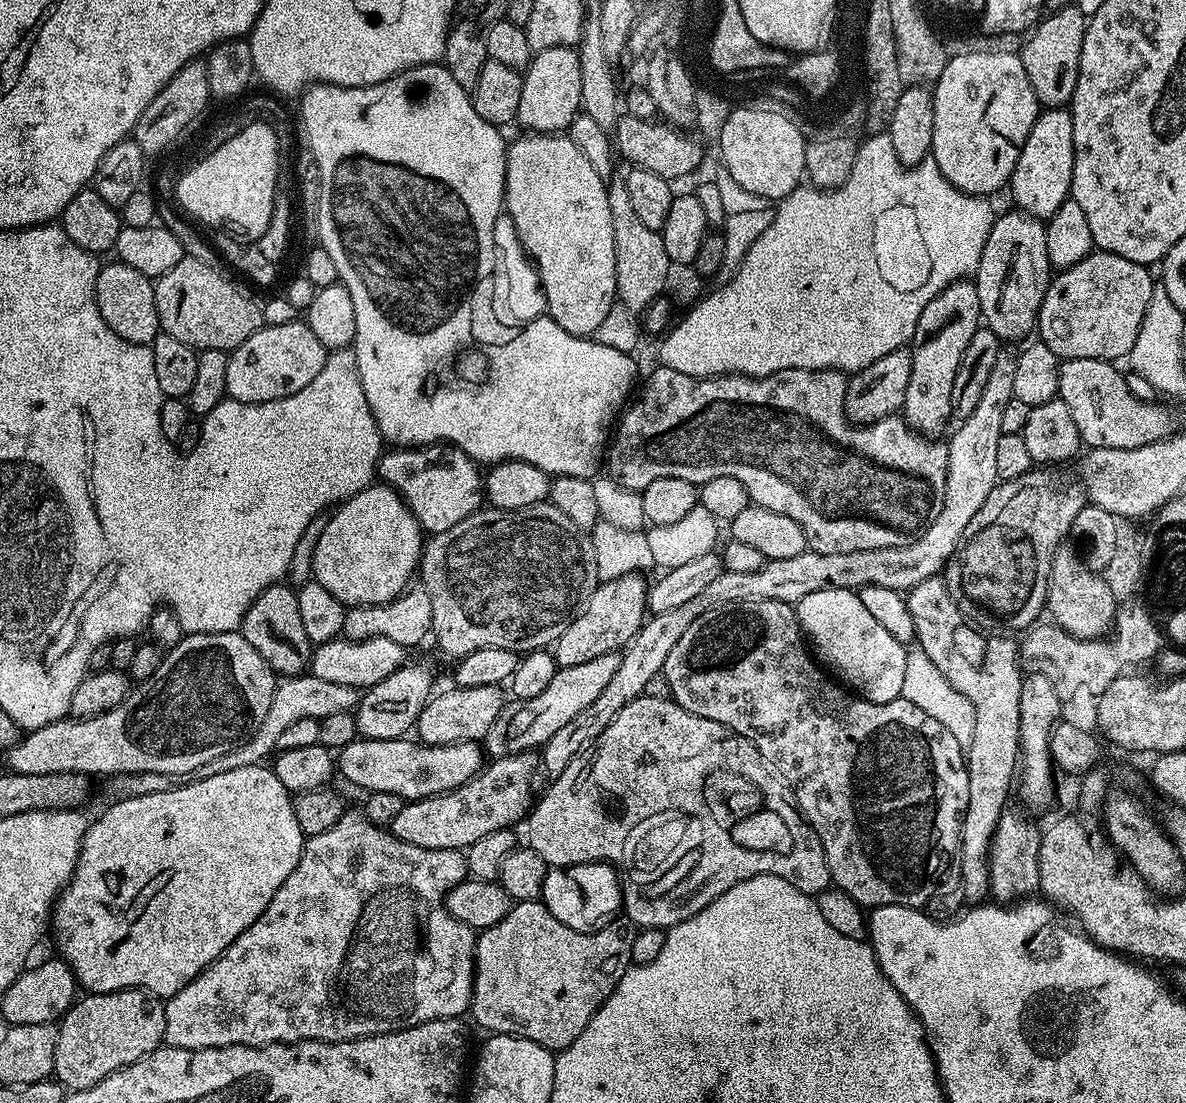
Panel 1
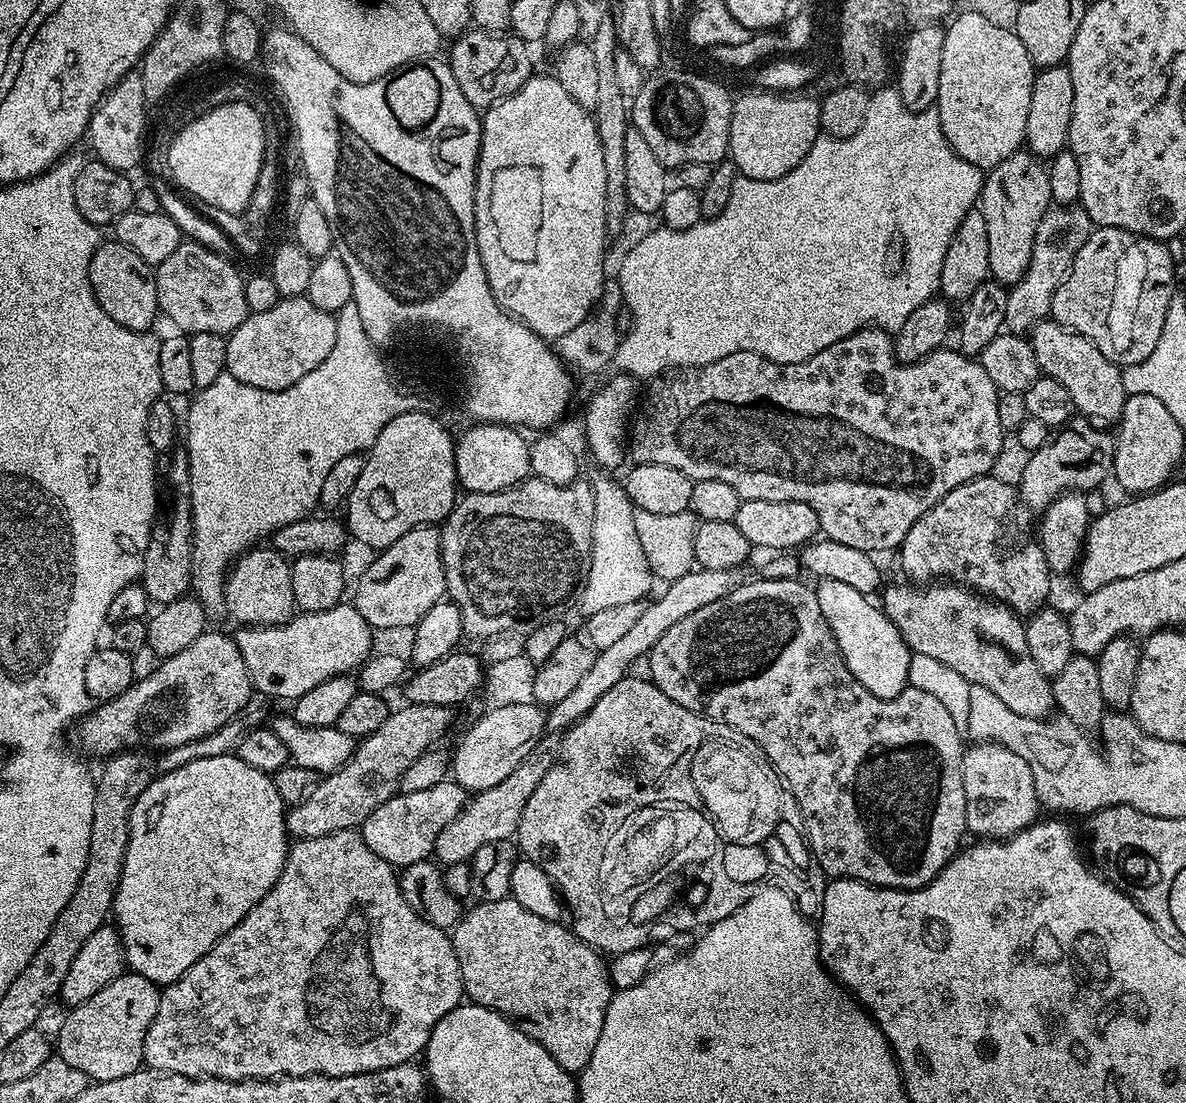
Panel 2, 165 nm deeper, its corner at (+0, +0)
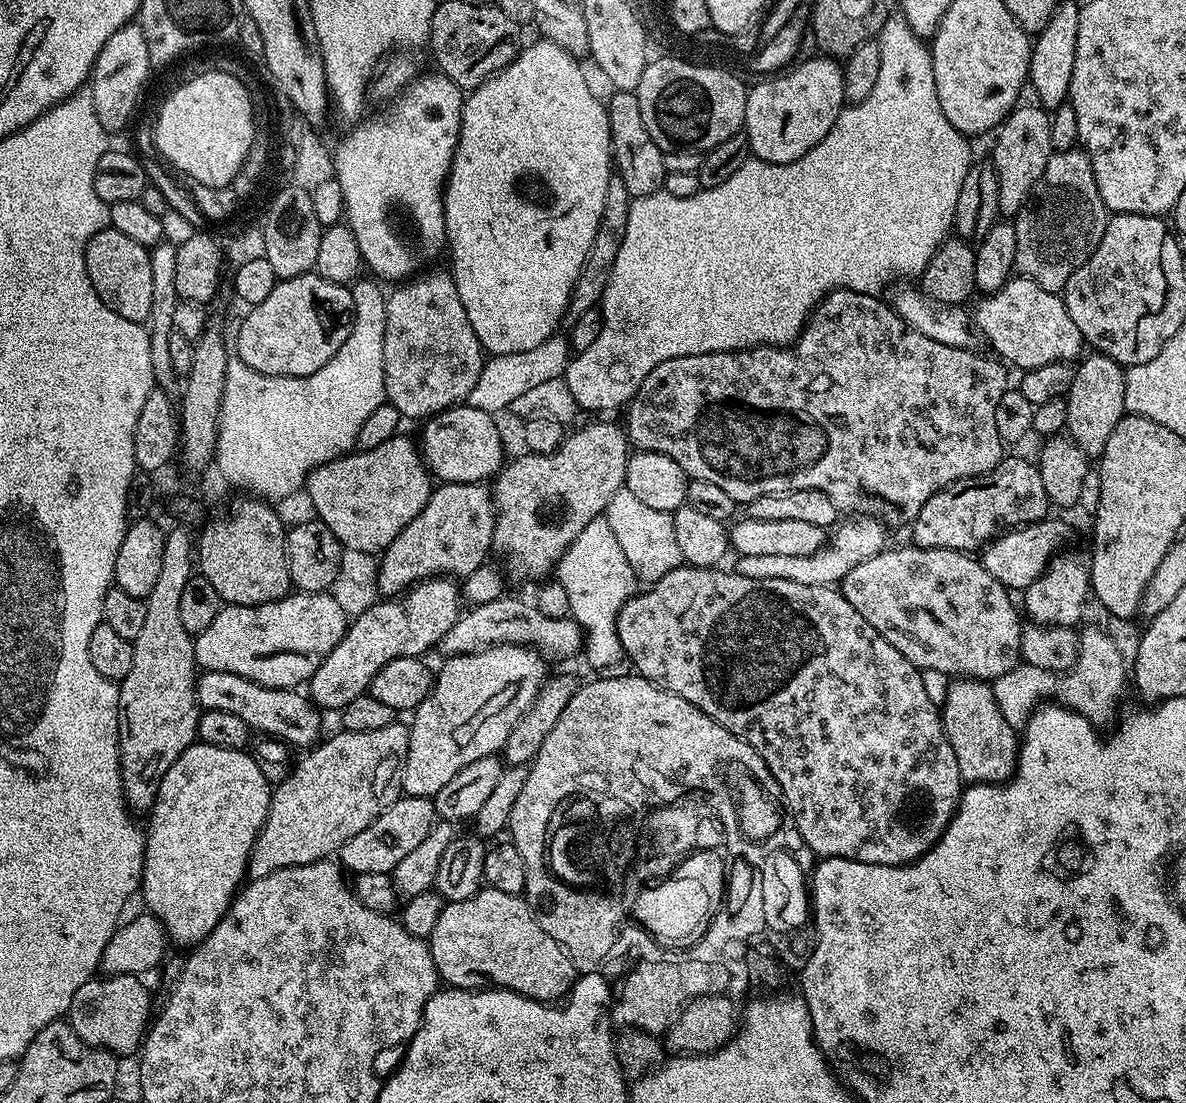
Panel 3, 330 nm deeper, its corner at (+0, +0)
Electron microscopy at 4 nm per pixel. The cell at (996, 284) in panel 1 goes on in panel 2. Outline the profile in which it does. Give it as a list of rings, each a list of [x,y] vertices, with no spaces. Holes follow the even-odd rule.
[[[1027,150],[1010,154],[998,166],[987,169],[980,191],[978,211],[986,218],[986,239],[990,242],[991,279],[1003,286],[1016,284],[1030,266],[1030,250],[1034,250],[1034,234],[1038,222],[1052,204],[1048,169]]]

